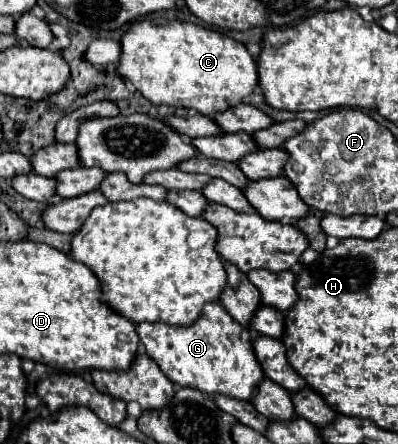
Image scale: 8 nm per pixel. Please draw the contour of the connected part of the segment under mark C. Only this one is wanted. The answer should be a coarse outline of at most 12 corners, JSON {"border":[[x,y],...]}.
{"border":[[142,19],[116,73],[206,117],[258,85],[240,41]]}

